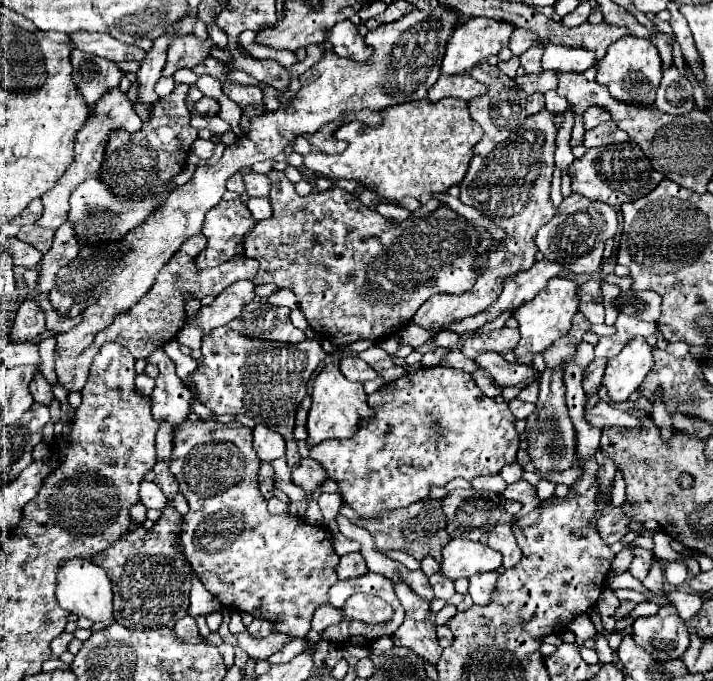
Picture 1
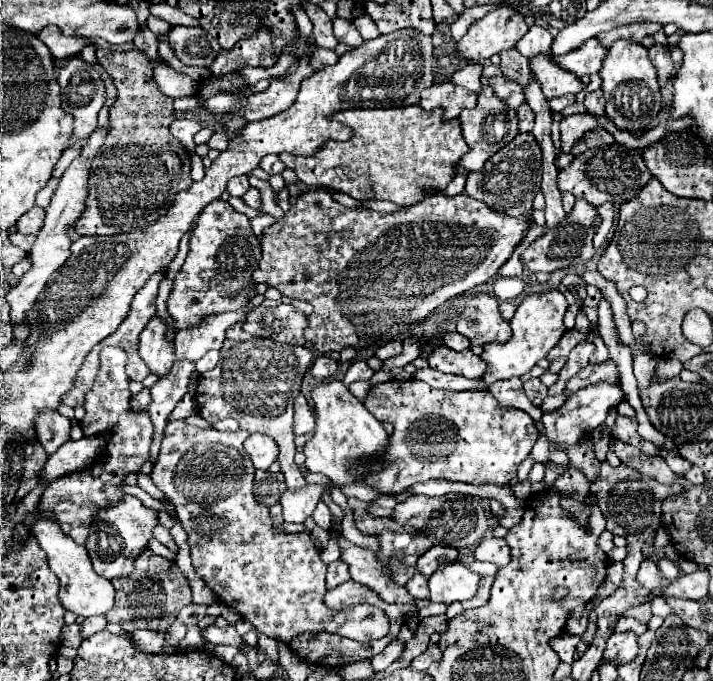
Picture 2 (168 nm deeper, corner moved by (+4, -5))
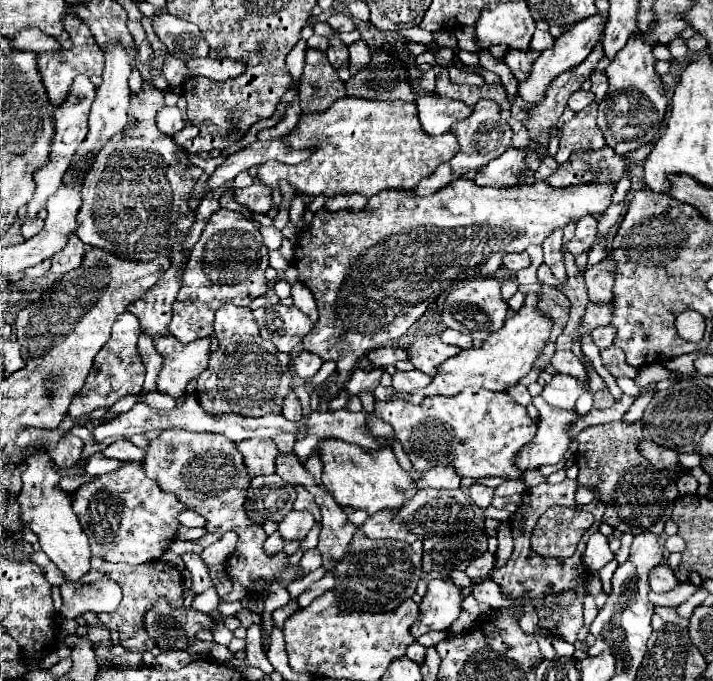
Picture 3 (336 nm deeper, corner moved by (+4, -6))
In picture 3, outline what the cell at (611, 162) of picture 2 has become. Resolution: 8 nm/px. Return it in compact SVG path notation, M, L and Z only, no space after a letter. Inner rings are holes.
M612 147L598 151L576 151L566 163L554 171L546 183L552 187L570 187L586 183L618 183L628 173L626 155L618 155Z

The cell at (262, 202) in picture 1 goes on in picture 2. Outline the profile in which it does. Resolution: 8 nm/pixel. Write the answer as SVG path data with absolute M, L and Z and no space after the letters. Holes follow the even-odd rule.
M262 214L262 216L256 216L250 220L252 222L252 230L256 236L262 236L262 230L266 230L270 224L274 224L274 218L270 214Z

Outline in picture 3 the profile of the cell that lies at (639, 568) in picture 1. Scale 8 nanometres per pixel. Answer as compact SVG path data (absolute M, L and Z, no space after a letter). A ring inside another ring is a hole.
M668 565L654 567L650 571L648 579L650 579L650 589L654 593L666 593L666 591L670 591L670 589L674 589L678 585L678 579L676 579L674 571Z

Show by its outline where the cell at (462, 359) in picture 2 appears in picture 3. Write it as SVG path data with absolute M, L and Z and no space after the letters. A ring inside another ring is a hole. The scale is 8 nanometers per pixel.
M420 337L408 347L408 359L414 363L418 371L424 371L430 377L438 375L438 365L442 365L446 359L456 357L462 349L454 345L446 345L440 341L440 337Z

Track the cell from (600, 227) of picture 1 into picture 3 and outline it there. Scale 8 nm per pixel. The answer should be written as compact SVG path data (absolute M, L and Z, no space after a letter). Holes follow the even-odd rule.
M522 251L522 253L510 253L510 255L506 255L504 265L506 265L506 269L510 269L510 271L516 273L516 271L526 269L530 265L530 257L528 257L526 251Z

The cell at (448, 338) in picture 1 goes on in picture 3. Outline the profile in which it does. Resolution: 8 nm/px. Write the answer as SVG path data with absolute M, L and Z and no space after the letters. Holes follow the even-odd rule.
M446 329L440 339L444 343L450 343L450 345L456 345L456 347L462 347L462 349L470 349L472 347L472 339L468 335L462 335L460 331L454 331L454 329Z

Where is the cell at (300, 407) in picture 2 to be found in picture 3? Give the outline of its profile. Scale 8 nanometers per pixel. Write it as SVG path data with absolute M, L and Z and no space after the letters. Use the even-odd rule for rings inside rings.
M290 391L290 395L286 395L282 415L290 421L300 421L302 419L302 405L300 405L300 399L296 397L294 391Z

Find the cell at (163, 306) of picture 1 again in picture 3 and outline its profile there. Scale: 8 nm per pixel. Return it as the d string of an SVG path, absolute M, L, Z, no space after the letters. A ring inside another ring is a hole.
M124 311L118 315L110 341L106 343L106 347L102 347L102 351L98 351L98 355L94 359L94 367L92 367L82 391L78 391L78 395L72 399L72 403L68 407L70 417L76 419L76 417L88 415L90 411L100 409L100 407L112 407L124 395L140 395L142 385L144 385L144 375L146 375L146 367L138 355L140 333L142 333L140 321L134 313Z

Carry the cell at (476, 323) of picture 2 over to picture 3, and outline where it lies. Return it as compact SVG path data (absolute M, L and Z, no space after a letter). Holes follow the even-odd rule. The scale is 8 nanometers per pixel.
M478 277L474 281L460 283L444 299L444 325L470 335L474 341L486 341L492 333L502 329L508 313L508 303L500 295L500 283L494 277Z

